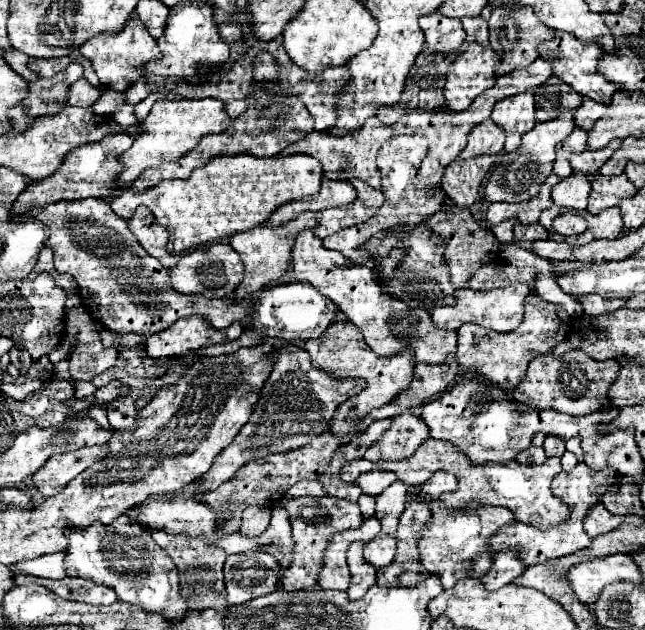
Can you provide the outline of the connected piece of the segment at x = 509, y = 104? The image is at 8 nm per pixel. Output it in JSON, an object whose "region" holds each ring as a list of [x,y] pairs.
{"region":[[[526,90],[522,94],[514,94],[510,98],[504,98],[496,102],[492,116],[490,116],[498,126],[504,128],[506,132],[506,144],[504,150],[516,150],[522,142],[522,134],[534,128],[536,118],[534,118],[534,92]]]}

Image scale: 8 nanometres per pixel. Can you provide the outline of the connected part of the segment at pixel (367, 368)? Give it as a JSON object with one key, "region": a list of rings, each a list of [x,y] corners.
{"region":[[[332,322],[322,336],[318,336],[314,340],[306,340],[304,350],[310,354],[312,366],[328,372],[330,376],[336,376],[336,378],[364,378],[366,380],[366,388],[358,396],[352,396],[346,402],[342,402],[336,408],[332,420],[328,422],[330,434],[336,436],[336,438],[342,438],[342,442],[350,442],[350,440],[360,438],[366,432],[364,426],[360,426],[364,422],[364,418],[372,410],[392,402],[412,382],[414,360],[410,358],[410,354],[398,354],[398,356],[390,356],[390,358],[376,358],[372,354],[370,346],[366,346],[364,338],[362,338],[362,332],[352,322]]]}

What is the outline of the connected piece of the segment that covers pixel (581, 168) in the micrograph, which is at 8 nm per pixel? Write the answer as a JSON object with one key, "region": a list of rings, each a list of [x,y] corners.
{"region":[[[614,138],[610,140],[610,144],[602,150],[584,150],[580,154],[572,154],[570,162],[572,162],[572,168],[576,172],[584,172],[584,174],[594,174],[594,170],[598,170],[618,148],[620,148],[622,140]]]}

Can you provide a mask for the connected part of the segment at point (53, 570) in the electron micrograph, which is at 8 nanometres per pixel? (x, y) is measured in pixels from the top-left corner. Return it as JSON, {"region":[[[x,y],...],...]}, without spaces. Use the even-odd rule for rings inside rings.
{"region":[[[56,552],[56,554],[44,554],[44,556],[38,556],[34,560],[22,560],[16,564],[16,568],[20,572],[26,572],[26,574],[34,574],[34,576],[42,576],[42,578],[64,578],[66,576],[66,570],[64,570],[64,564],[62,564],[62,552]]]}

